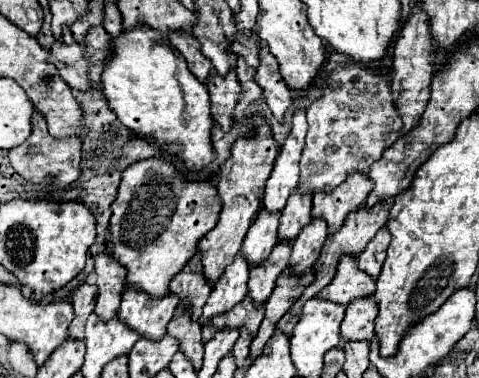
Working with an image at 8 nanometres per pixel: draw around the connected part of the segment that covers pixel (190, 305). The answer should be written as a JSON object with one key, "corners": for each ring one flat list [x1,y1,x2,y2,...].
{"corners":[[196,254,178,276,170,282,170,294,178,296,180,302,186,306,190,312,192,320,198,320,202,314,202,306,206,304,206,298,210,296,210,284,206,282,202,274,202,264,200,264,200,254]]}

